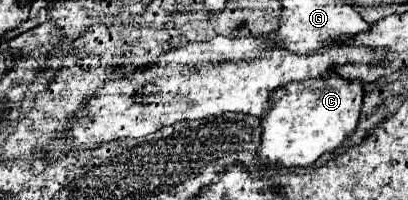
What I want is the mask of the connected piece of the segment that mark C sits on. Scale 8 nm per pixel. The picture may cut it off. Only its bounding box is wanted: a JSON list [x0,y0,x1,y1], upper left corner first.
[259,71,363,167]

